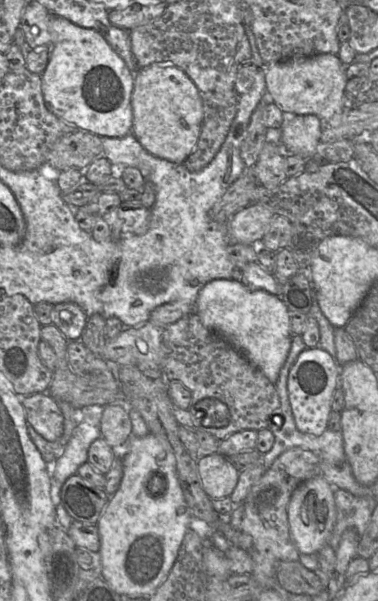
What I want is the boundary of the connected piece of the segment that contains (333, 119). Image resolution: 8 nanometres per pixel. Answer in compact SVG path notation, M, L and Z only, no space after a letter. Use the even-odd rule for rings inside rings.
M324 53L267 63L264 73L268 97L282 111L295 115L314 114L324 126L340 125L345 109L346 66L338 55Z

